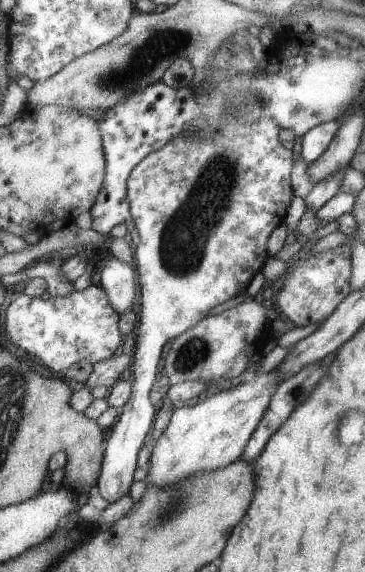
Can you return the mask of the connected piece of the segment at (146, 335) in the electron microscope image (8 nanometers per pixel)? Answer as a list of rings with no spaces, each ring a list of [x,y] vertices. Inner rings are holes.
[[[231,114],[223,117],[221,121],[221,128],[218,133],[214,133],[216,140],[206,140],[202,142],[202,138],[198,135],[180,135],[174,140],[171,140],[166,147],[162,147],[159,151],[151,152],[146,159],[139,162],[138,166],[134,168],[130,176],[127,178],[127,197],[129,200],[129,209],[133,218],[132,225],[134,225],[139,232],[140,243],[137,246],[136,252],[134,253],[133,260],[138,270],[138,282],[140,282],[140,326],[138,326],[138,336],[135,339],[135,351],[133,353],[134,373],[131,379],[131,395],[123,406],[122,410],[118,414],[116,421],[109,428],[109,434],[106,434],[108,442],[106,454],[103,455],[103,459],[100,467],[100,476],[95,486],[98,486],[100,496],[108,502],[116,502],[120,500],[124,495],[129,494],[130,486],[133,484],[132,478],[134,470],[136,470],[136,460],[138,458],[138,452],[144,444],[147,443],[150,437],[149,433],[153,429],[153,423],[157,415],[158,406],[154,406],[150,401],[150,389],[155,384],[156,375],[159,373],[158,364],[160,364],[160,358],[162,358],[162,348],[166,342],[174,340],[178,335],[182,335],[190,327],[194,327],[195,324],[200,323],[206,314],[226,302],[228,298],[236,296],[236,294],[244,293],[244,290],[248,288],[250,280],[254,278],[256,272],[260,272],[260,268],[264,266],[266,259],[268,258],[268,252],[266,252],[266,240],[268,236],[272,234],[272,230],[276,226],[280,226],[286,218],[286,210],[290,206],[290,200],[292,200],[292,184],[290,184],[290,170],[292,170],[292,151],[287,149],[279,139],[279,132],[282,129],[275,123],[274,119],[260,119],[258,123],[252,125],[244,125],[241,119],[232,117]]]

